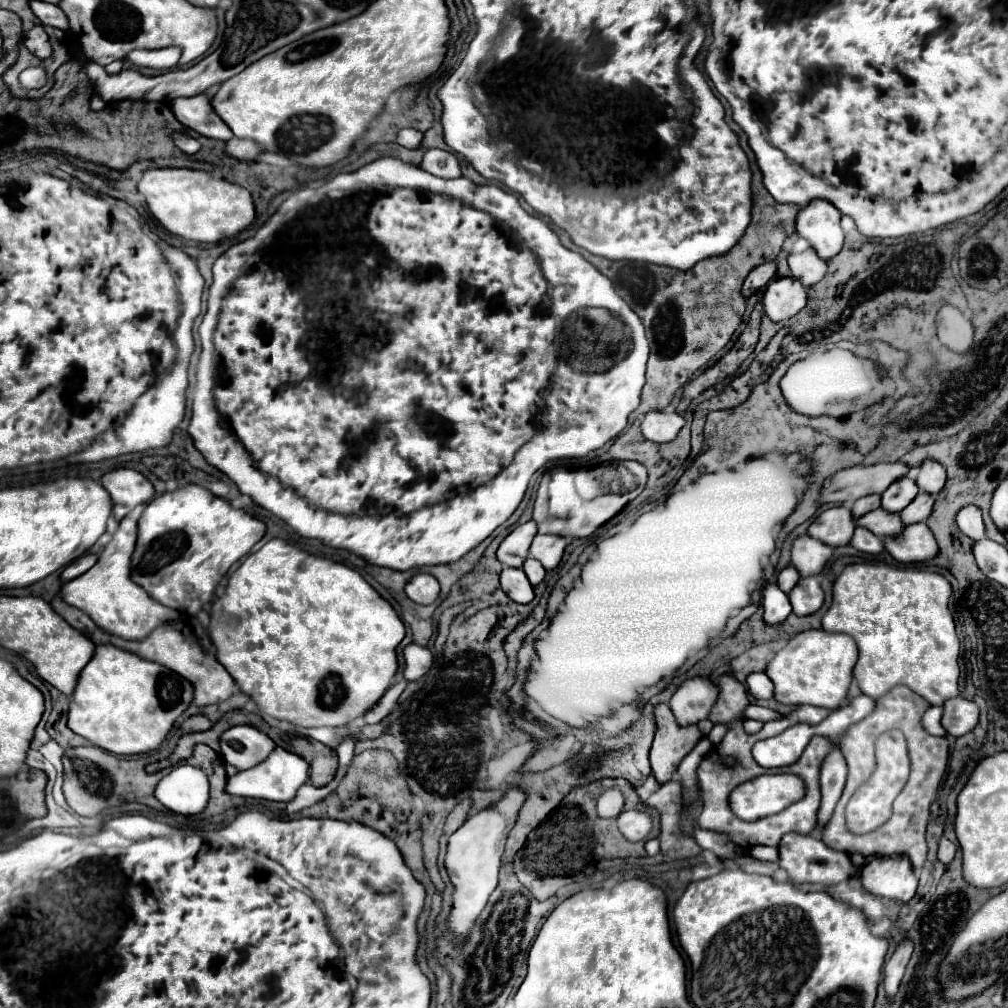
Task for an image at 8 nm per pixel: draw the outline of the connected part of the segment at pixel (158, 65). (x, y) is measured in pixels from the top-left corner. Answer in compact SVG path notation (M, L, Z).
M175 46L157 50L137 49L127 53L125 59L139 67L170 70L178 65L181 53L181 49Z

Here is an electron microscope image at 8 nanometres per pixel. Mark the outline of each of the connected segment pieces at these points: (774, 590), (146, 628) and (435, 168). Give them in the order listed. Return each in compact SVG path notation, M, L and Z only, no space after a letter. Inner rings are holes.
M771 583L763 589L763 609L765 609L763 619L767 623L781 623L791 613L791 603L787 595L775 583Z
M137 505L125 519L119 521L117 531L101 551L99 561L85 575L61 585L61 599L67 605L85 611L99 627L105 627L105 631L121 635L123 639L143 639L157 626L168 621L181 621L183 617L180 612L153 600L137 583L131 581L129 565L137 539L137 519L141 513L143 505Z
M429 149L425 151L425 157L421 161L421 167L437 177L459 177L461 165L459 159L443 149Z

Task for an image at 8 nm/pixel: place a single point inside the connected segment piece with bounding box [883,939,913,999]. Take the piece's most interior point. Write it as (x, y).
(894, 968)

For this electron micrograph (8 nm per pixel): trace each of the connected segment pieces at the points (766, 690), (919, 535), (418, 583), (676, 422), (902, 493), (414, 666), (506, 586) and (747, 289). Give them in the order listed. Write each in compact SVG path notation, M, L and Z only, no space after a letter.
M751 673L747 677L747 687L749 687L749 693L755 697L755 699L771 699L773 697L773 683L771 679L765 675L765 673Z
M925 523L905 525L895 537L883 537L887 553L901 563L927 561L937 555L937 543Z
M419 573L405 585L405 593L411 601L415 601L419 605L429 605L439 595L439 583L431 575Z
M653 411L653 413L647 413L643 417L641 431L643 431L645 439L649 439L649 441L669 443L677 437L677 433L681 431L683 425L685 425L685 419L675 411L673 413Z
M903 475L899 477L897 481L893 481L887 491L883 493L883 501L881 505L887 509L887 511L893 511L893 513L899 513L907 507L907 503L919 493L917 489L917 483L913 479L913 475Z
M409 643L405 649L403 649L403 657L405 657L405 679L407 681L415 681L419 677L423 677L429 669L431 669L431 663L433 663L433 655L427 647L421 647L417 643Z
M503 569L501 571L501 589L503 593L517 601L517 603L529 603L535 595L533 595L533 587L529 585L529 581L525 579L525 573L521 569Z
M769 261L769 263L763 263L759 267L755 267L751 271L751 275L745 279L743 283L743 295L753 295L757 289L765 287L777 273L777 263L775 261Z

